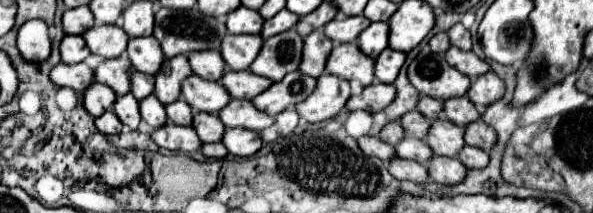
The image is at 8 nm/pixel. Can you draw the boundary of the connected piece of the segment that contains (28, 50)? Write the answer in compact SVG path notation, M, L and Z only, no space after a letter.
M32 20L18 30L18 50L28 62L42 62L50 56L50 36L46 22Z

